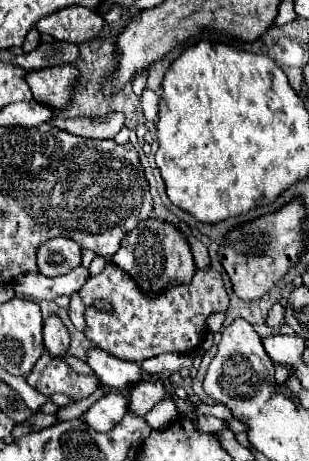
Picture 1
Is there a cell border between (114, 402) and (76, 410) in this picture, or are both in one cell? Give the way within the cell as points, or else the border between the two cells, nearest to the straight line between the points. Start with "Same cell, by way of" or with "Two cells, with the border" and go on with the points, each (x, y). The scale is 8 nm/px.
Two cells, with the border (82, 419), (84, 413), (96, 401), (104, 397), (106, 391)

